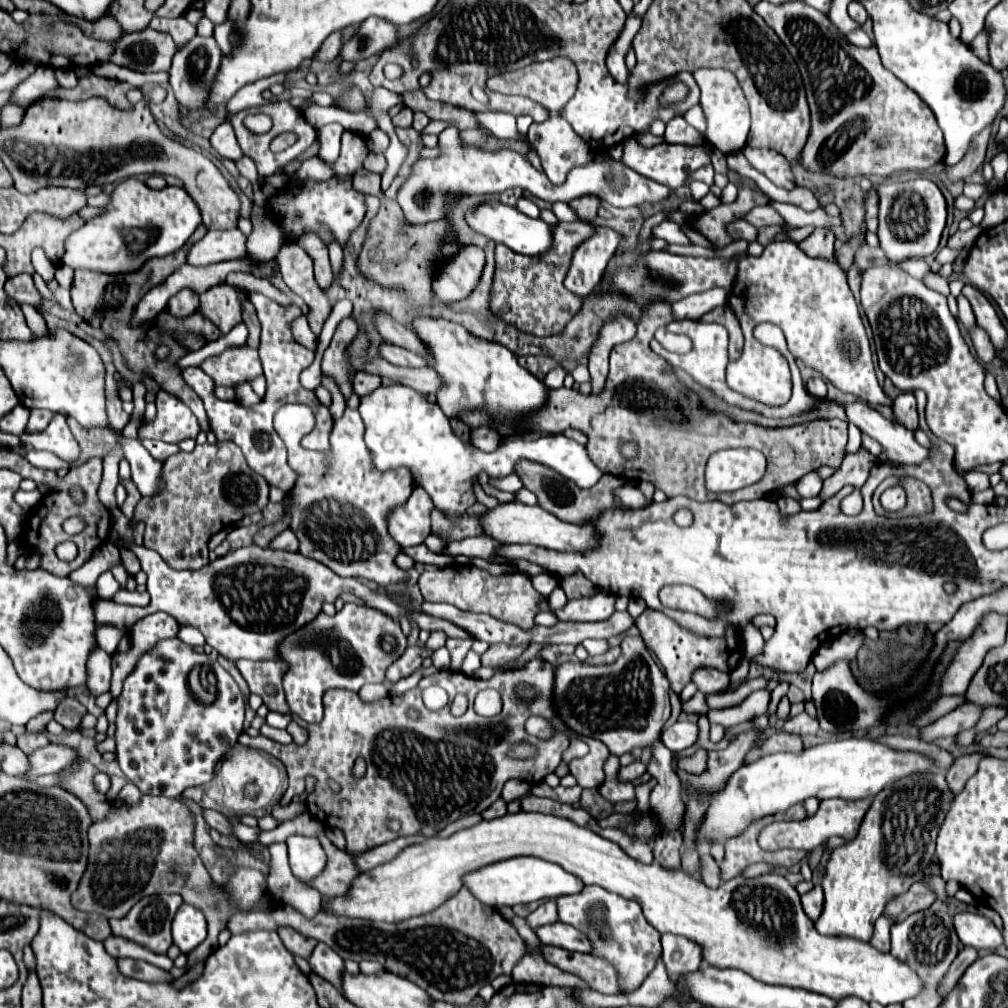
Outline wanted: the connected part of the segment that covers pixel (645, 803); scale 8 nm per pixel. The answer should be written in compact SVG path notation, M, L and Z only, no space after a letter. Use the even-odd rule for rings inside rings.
M651 778L647 783L640 784L636 787L636 799L638 799L635 808L636 813L647 812L649 808L649 796L656 783L656 779Z

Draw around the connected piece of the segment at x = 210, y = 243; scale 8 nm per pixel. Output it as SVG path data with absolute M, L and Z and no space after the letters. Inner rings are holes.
M240 229L208 231L188 251L188 263L196 267L204 267L204 265L220 263L220 261L240 259L242 255L246 255L244 243L246 243L246 237L242 235Z

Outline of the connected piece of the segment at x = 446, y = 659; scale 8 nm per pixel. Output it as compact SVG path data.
M440 647L438 651L432 653L432 663L436 669L450 669L450 655L446 647Z

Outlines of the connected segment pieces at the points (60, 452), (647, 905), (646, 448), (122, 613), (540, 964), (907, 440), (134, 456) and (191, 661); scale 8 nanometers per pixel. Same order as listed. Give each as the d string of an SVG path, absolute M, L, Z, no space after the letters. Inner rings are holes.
M56 413L50 421L50 425L38 433L38 435L20 435L20 439L28 445L32 445L34 449L42 449L42 451L50 451L54 455L58 455L64 461L74 461L78 457L78 443L74 441L68 425L66 425L66 417Z
M520 811L516 815L506 813L504 817L492 819L492 821L480 821L474 827L462 829L454 833L452 837L440 839L430 837L424 843L406 847L394 861L380 865L368 873L362 873L352 889L344 897L334 897L328 903L328 909L346 915L346 917L360 917L370 921L404 921L410 917L424 915L428 911L434 911L444 901L448 901L452 895L460 891L464 875L520 855L540 857L552 863L558 863L568 873L576 875L586 885L600 885L606 891L618 893L624 899L638 901L646 921L660 933L674 933L694 939L704 947L704 961L710 965L716 965L720 969L740 969L754 979L770 985L788 985L788 987L800 987L806 991L822 993L832 999L844 999L844 997L858 997L866 1003L878 1001L880 1005L890 1003L904 1003L906 999L912 999L920 995L920 989L924 989L924 981L908 967L908 963L896 959L890 953L882 953L870 943L862 943L856 939L836 939L836 937L824 937L814 929L814 923L806 917L800 905L800 897L796 889L778 873L768 873L754 879L736 877L726 883L722 883L718 889L710 889L704 883L698 883L684 875L684 871L666 871L656 861L650 865L644 865L632 857L628 857L616 843L596 835L588 827L580 827L568 819L560 819L554 815L544 813L526 813Z
M656 303L642 311L636 335L630 341L612 347L606 389L600 395L580 395L578 391L564 387L548 389L548 405L532 415L527 424L530 432L562 433L569 428L584 431L588 435L588 455L604 473L612 473L630 483L648 481L662 489L668 499L684 495L700 503L716 499L712 493L704 495L704 465L718 449L754 447L768 459L768 475L756 485L724 495L722 503L726 505L764 499L770 497L770 493L776 495L782 487L798 483L800 477L822 465L832 469L840 467L848 443L846 421L820 419L784 429L764 429L752 423L734 423L724 415L712 415L698 405L696 397L682 395L682 387L670 371L670 365L650 349L650 337L644 339L642 335L642 323L668 323L670 317L670 305L664 303ZM624 411L630 411L626 419ZM624 443L638 445L636 459L630 461L620 455Z
M114 507L110 513L112 525L120 533L120 539L132 553L136 553L142 571L148 575L150 605L130 607L100 599L96 603L96 621L100 625L112 625L128 633L138 619L156 611L166 611L180 625L196 627L204 635L206 643L212 645L226 659L280 659L280 643L284 641L284 637L292 635L294 631L316 619L324 603L334 603L342 591L350 591L360 597L364 605L388 615L390 619L396 619L398 623L402 617L406 617L408 621L416 623L418 629L444 631L448 637L470 637L454 623L396 605L392 599L376 593L358 579L344 579L330 571L326 565L300 553L272 551L250 545L240 547L230 555L218 557L198 571L172 571L156 551L134 543L130 521L120 509Z
M514 917L510 921L516 928L520 937L526 943L526 953L524 957L516 963L512 969L514 981L524 981L524 983L536 983L536 985L568 985L568 987L578 987L578 989L590 989L590 985L580 979L578 975L560 971L558 967L550 965L544 955L540 953L540 941L536 939L536 933L522 917Z
M834 401L838 405L844 407L846 415L848 415L848 423L854 423L862 433L870 435L872 439L876 439L884 453L880 455L880 461L886 461L886 459L892 459L892 461L900 461L900 463L922 463L924 459L928 459L928 449L922 447L916 439L914 439L914 433L906 427L900 427L898 423L892 423L890 419L882 417L874 407L870 407L868 403L862 403L862 401Z
M120 439L124 457L132 467L132 481L136 483L142 497L152 497L162 491L162 463L152 459L138 439Z
M166 639L160 641L154 649L144 653L140 661L136 663L136 669L126 677L124 689L118 697L118 717L116 717L116 759L122 769L122 773L144 793L144 795L164 795L164 797L180 797L186 787L202 785L212 779L214 775L214 765L222 759L222 755L238 741L238 735L242 733L242 723L244 723L244 697L238 689L238 683L232 679L232 675L218 663L210 661L206 653L194 651L190 645L182 643L180 639Z

